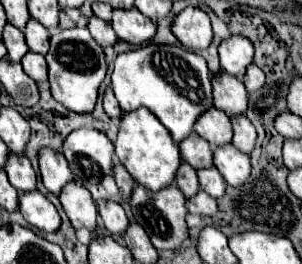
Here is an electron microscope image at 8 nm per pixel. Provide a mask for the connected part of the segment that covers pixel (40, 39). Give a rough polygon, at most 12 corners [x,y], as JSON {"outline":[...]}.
{"outline":[[31,19],[23,33],[33,53],[47,55],[49,31]]}

